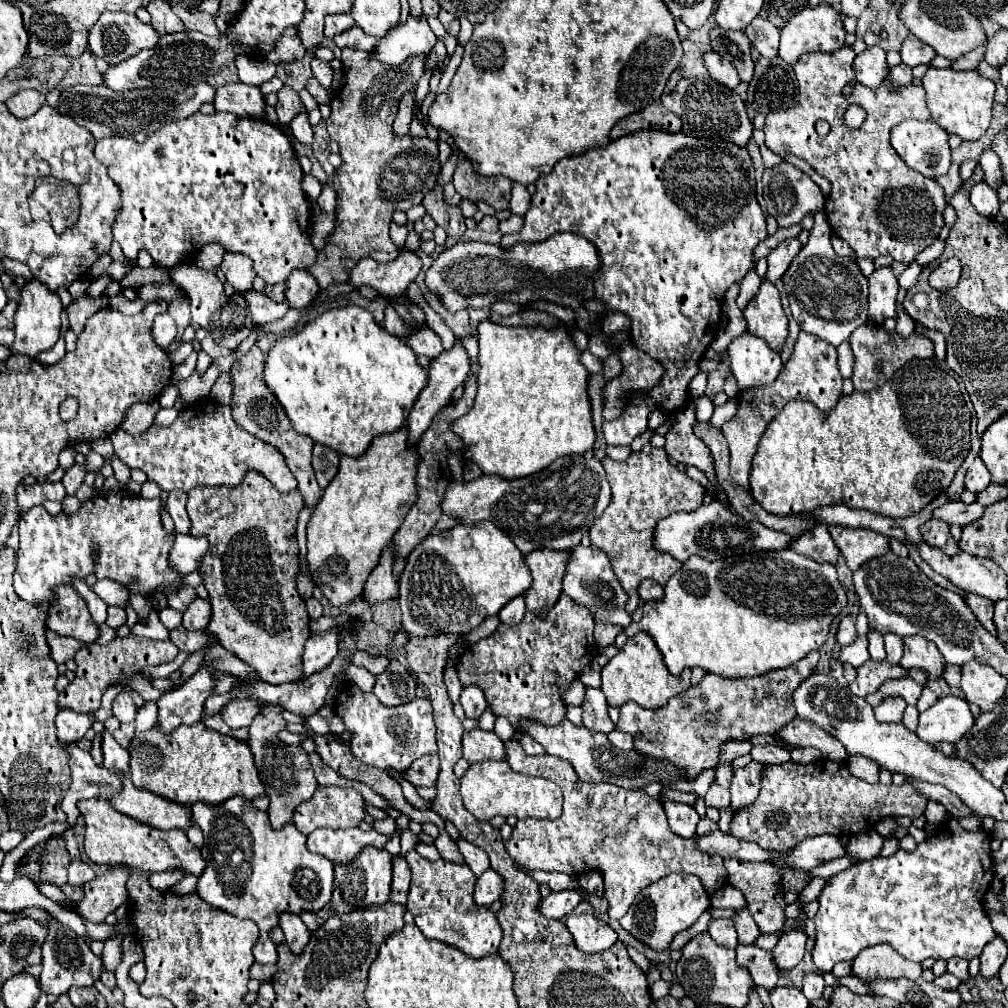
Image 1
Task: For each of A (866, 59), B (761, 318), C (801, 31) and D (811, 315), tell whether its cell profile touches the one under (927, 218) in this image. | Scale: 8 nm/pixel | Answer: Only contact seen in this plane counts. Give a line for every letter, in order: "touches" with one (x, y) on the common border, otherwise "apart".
A: touches (861, 82)
B: apart
C: touches (817, 52)
D: touches (828, 222)

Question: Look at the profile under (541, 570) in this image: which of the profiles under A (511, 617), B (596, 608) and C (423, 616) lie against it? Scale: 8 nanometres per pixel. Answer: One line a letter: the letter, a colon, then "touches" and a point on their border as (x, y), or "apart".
A: touches (524, 602)
B: touches (565, 571)
C: touches (530, 574)

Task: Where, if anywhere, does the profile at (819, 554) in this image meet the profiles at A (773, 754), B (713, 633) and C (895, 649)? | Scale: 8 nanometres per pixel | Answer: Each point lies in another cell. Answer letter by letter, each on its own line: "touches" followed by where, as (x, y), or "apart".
A: apart
B: touches (810, 557)
C: apart

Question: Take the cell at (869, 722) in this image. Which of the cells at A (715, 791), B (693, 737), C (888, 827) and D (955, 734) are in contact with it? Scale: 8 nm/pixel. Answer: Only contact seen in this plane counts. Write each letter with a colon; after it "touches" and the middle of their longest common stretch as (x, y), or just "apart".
A: apart
B: touches (793, 692)
C: apart
D: touches (923, 739)

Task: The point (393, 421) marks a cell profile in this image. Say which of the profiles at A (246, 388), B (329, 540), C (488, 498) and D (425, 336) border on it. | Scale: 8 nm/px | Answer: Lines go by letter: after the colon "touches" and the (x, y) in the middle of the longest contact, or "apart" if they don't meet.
A: touches (281, 404)
B: touches (372, 441)
C: apart
D: touches (411, 348)

